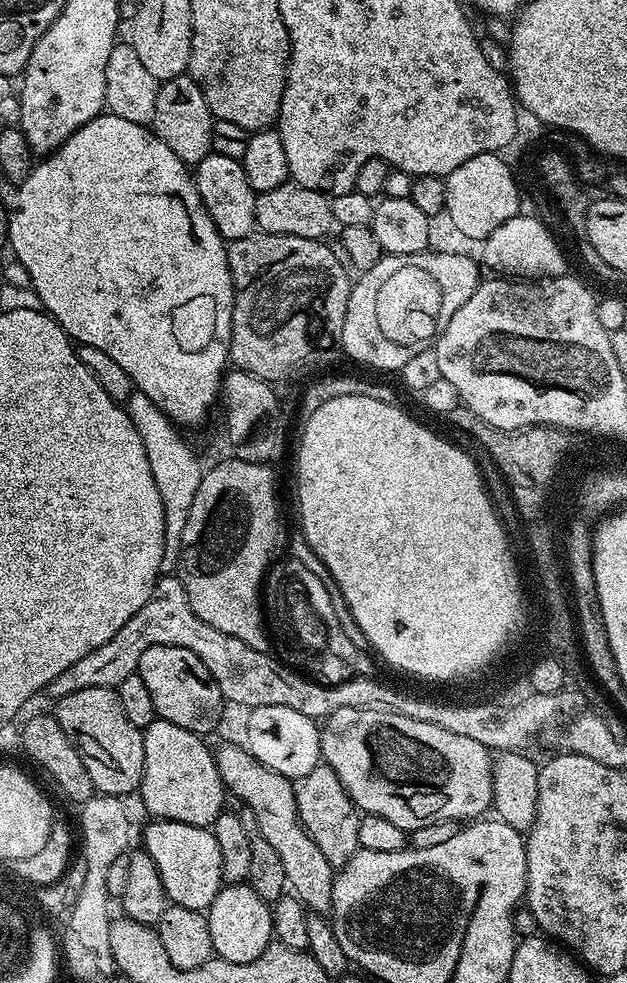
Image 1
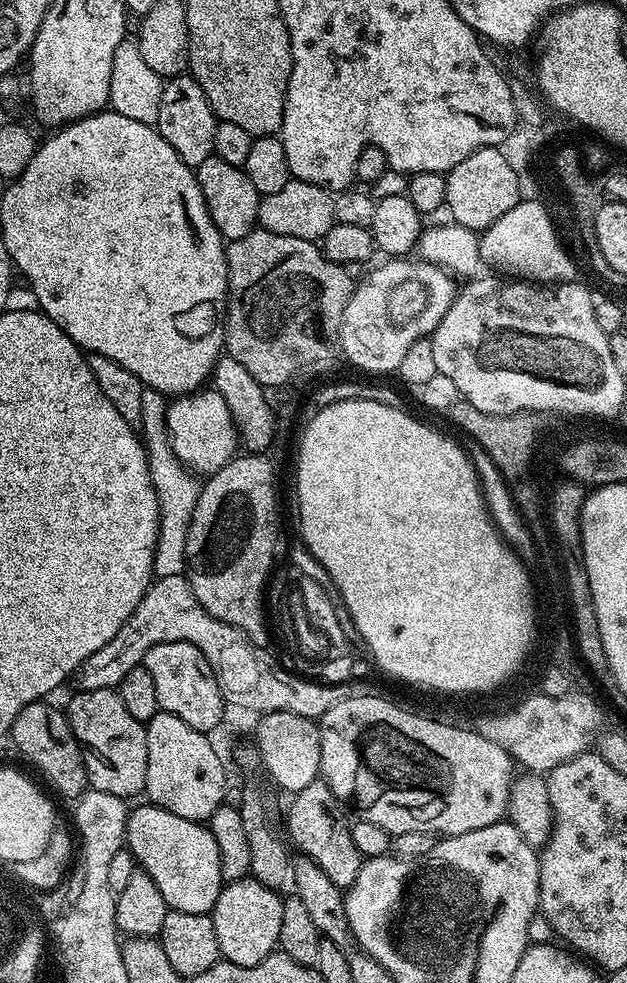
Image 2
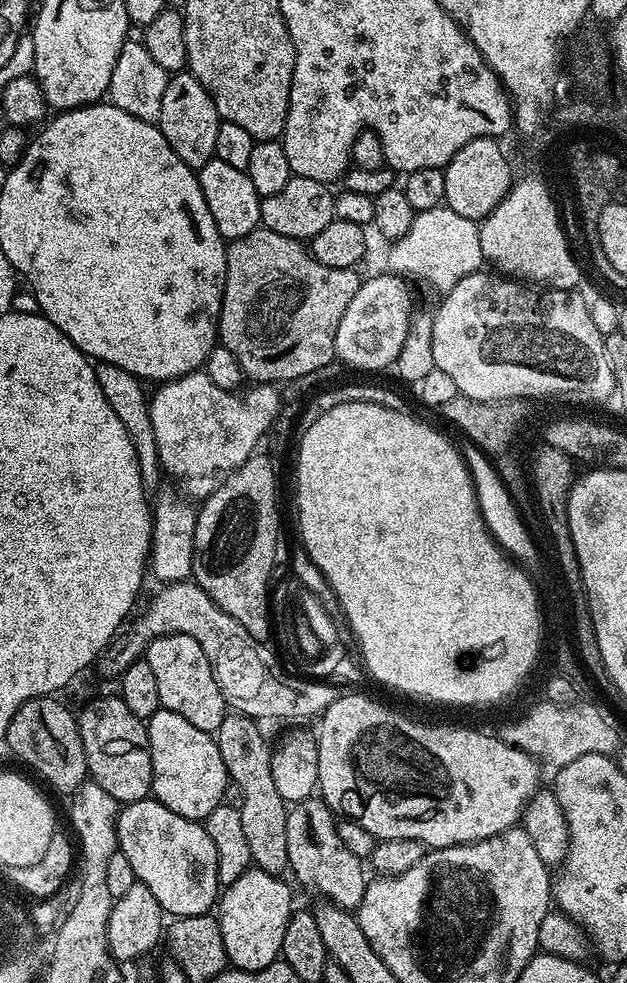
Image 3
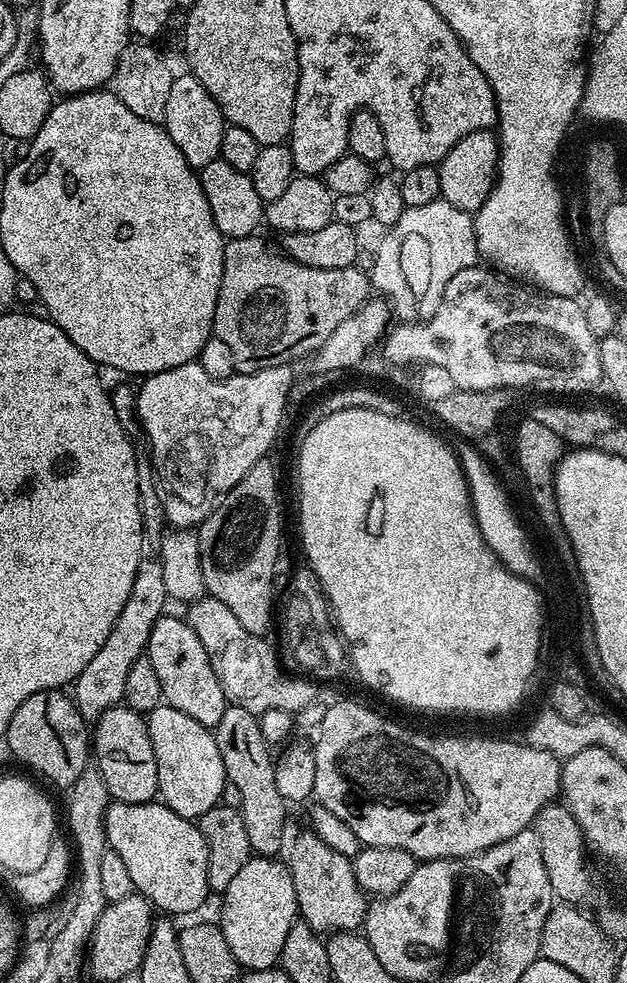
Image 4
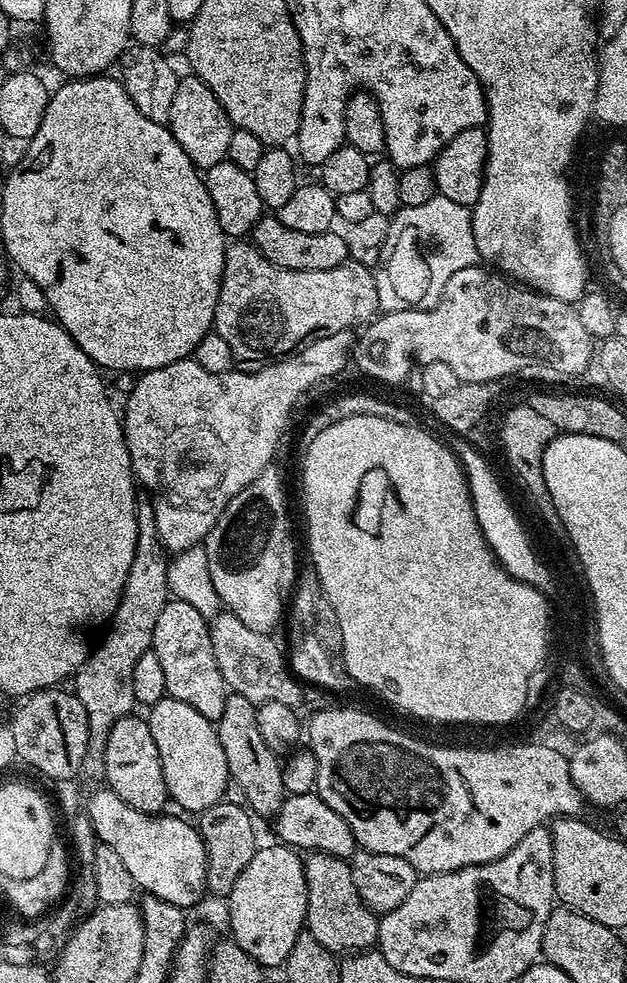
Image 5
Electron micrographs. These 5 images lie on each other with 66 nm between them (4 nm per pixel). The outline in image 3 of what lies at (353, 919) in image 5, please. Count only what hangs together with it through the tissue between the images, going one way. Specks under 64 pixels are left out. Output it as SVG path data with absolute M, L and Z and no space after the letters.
M309 798L302 800L298 804L293 804L288 809L288 817L286 818L286 854L288 855L288 867L291 875L296 875L295 883L301 884L304 888L309 888L312 892L317 892L320 898L323 898L329 904L336 904L340 908L355 910L359 908L362 902L362 894L366 883L366 875L364 876L364 868L366 872L366 864L363 859L354 854L350 854L350 850L346 850L346 846L342 842L342 838L338 834L336 825L337 817L334 815L328 803L319 798Z

